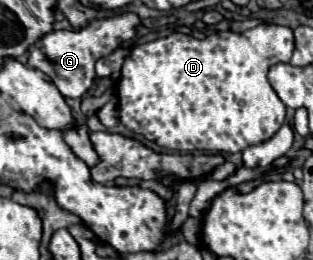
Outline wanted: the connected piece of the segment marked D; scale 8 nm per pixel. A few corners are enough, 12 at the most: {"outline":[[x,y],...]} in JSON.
{"outline":[[262,23],[138,45],[120,121],[168,151],[240,153],[286,107]]}

